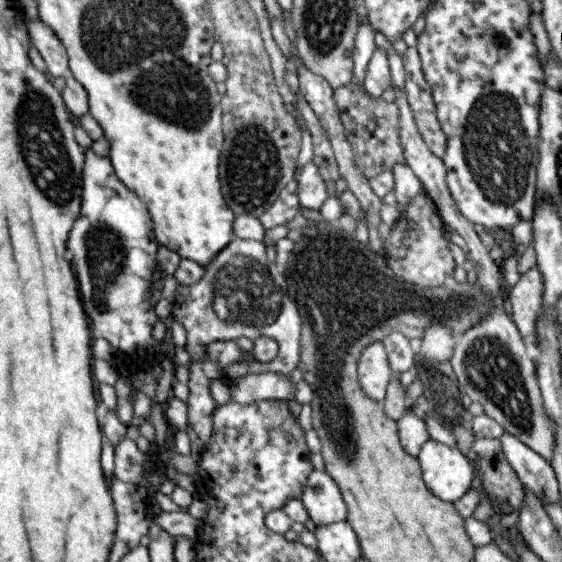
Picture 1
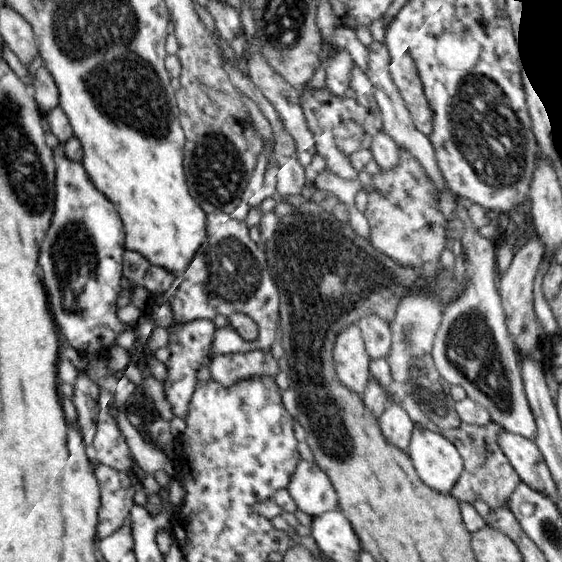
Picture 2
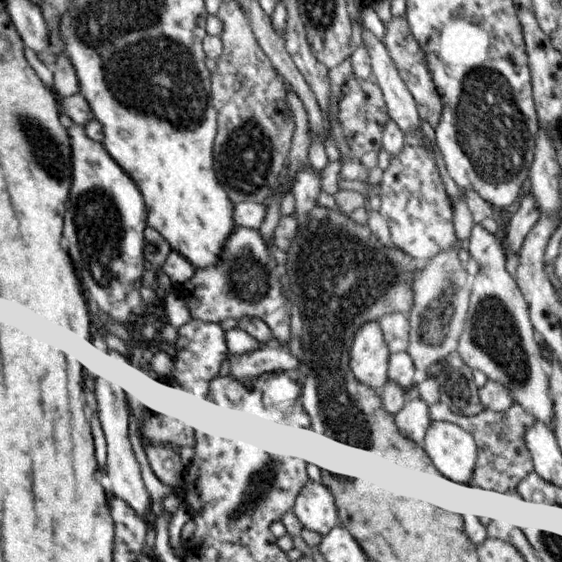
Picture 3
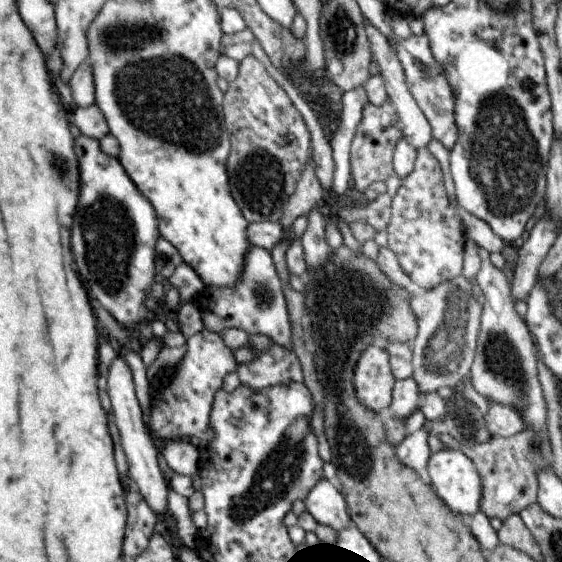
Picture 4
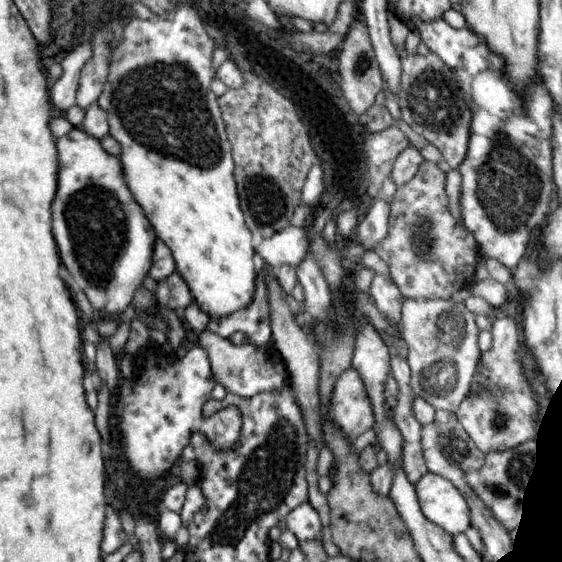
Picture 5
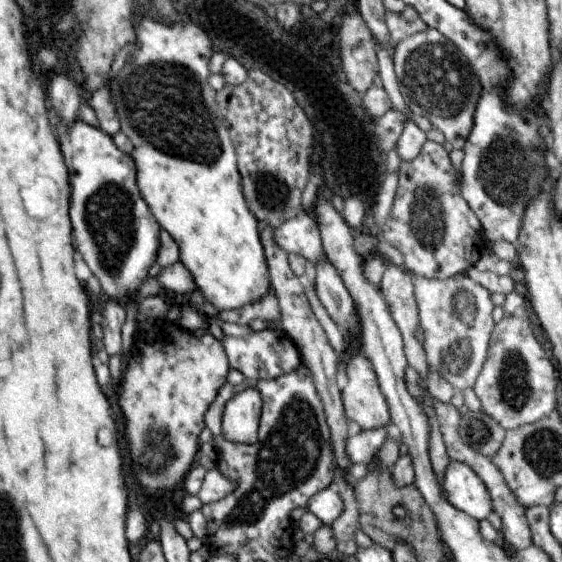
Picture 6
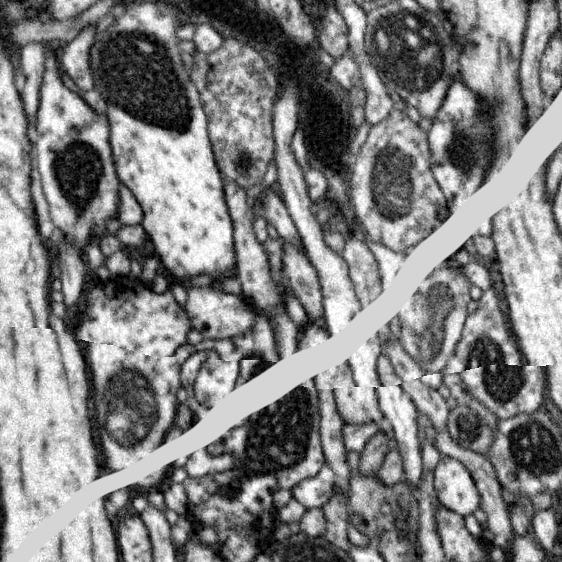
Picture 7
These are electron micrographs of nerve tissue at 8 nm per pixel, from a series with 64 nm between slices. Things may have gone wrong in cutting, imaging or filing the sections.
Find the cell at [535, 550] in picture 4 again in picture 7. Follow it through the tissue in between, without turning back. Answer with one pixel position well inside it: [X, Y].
[430, 404]

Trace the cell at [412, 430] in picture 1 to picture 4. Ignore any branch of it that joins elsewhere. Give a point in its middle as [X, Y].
[414, 452]

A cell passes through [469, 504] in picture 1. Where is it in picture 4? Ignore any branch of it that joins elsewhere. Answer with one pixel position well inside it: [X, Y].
[508, 467]

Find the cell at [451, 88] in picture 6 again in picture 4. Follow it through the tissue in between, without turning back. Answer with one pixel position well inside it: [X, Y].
[427, 80]

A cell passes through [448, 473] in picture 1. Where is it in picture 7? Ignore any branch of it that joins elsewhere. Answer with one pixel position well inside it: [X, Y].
[456, 489]

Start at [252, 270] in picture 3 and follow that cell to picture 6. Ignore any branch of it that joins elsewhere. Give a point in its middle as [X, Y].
[268, 308]

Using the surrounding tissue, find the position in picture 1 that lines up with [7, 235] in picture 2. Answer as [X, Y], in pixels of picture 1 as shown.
[37, 221]

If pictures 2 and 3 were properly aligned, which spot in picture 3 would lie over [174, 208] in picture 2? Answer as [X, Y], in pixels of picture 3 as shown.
[195, 193]

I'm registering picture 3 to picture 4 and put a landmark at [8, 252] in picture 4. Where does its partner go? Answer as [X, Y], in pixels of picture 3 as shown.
[0, 239]

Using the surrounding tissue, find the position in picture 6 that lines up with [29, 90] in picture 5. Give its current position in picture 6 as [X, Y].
[30, 82]

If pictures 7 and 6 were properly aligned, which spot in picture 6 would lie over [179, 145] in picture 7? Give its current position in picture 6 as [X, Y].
[211, 180]

